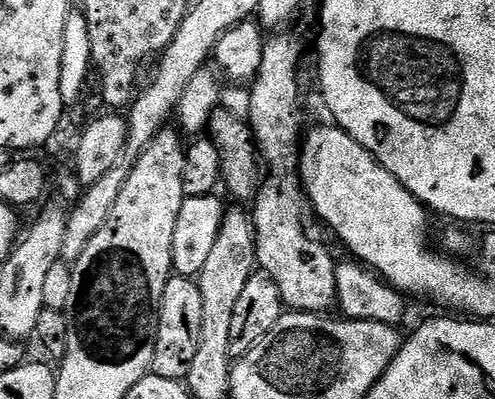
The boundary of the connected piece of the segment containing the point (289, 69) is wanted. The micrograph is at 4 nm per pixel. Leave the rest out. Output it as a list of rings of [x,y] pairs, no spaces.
[[[276,34],[267,39],[264,43],[264,51],[262,52],[262,64],[258,68],[255,78],[250,83],[252,95],[250,96],[250,112],[248,113],[246,122],[252,131],[252,137],[256,144],[258,151],[258,158],[266,167],[266,173],[263,175],[262,181],[257,189],[256,197],[250,206],[250,221],[251,227],[254,231],[255,245],[256,245],[256,265],[263,273],[270,276],[270,280],[274,280],[274,284],[278,284],[280,289],[280,298],[283,300],[285,307],[291,308],[296,312],[303,312],[305,314],[320,314],[321,312],[328,312],[330,308],[333,309],[337,305],[336,301],[336,286],[335,286],[335,272],[337,266],[337,259],[332,259],[332,254],[319,242],[316,238],[311,238],[310,235],[304,231],[304,209],[309,209],[310,203],[307,193],[304,189],[304,183],[300,176],[300,151],[302,149],[302,130],[300,134],[300,125],[303,124],[304,118],[304,90],[300,87],[300,61],[304,58],[304,42],[296,34]]]

